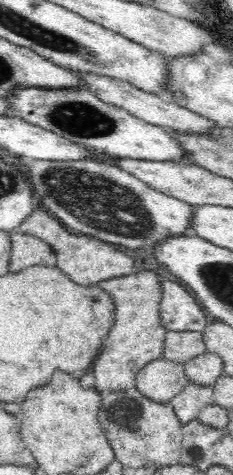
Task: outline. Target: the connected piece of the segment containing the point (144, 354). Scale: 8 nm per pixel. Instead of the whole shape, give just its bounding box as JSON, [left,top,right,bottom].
[92,272,168,394]

